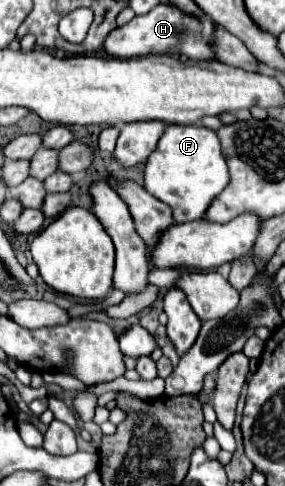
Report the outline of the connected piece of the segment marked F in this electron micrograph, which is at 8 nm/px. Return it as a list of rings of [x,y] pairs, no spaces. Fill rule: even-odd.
[[[168,125],[164,135],[160,137],[156,149],[148,155],[144,163],[144,189],[166,203],[172,209],[174,223],[186,223],[194,219],[202,219],[204,211],[212,203],[212,199],[228,185],[228,167],[220,151],[220,141],[212,129],[202,125]]]

